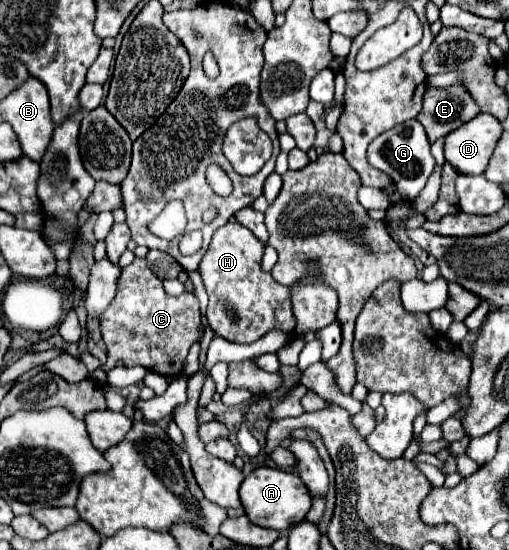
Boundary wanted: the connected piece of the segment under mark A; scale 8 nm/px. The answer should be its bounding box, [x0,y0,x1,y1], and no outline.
[239,467,311,531]

